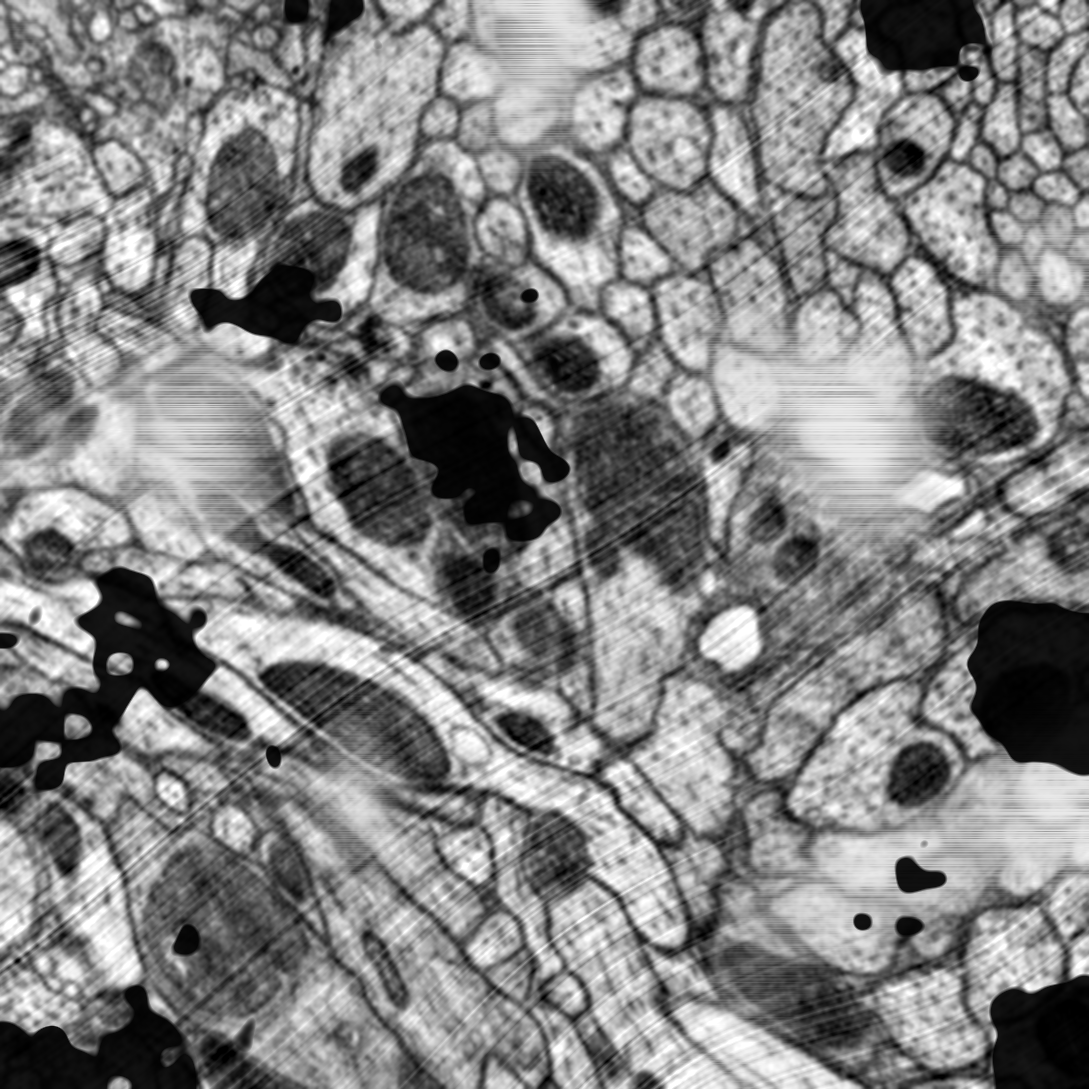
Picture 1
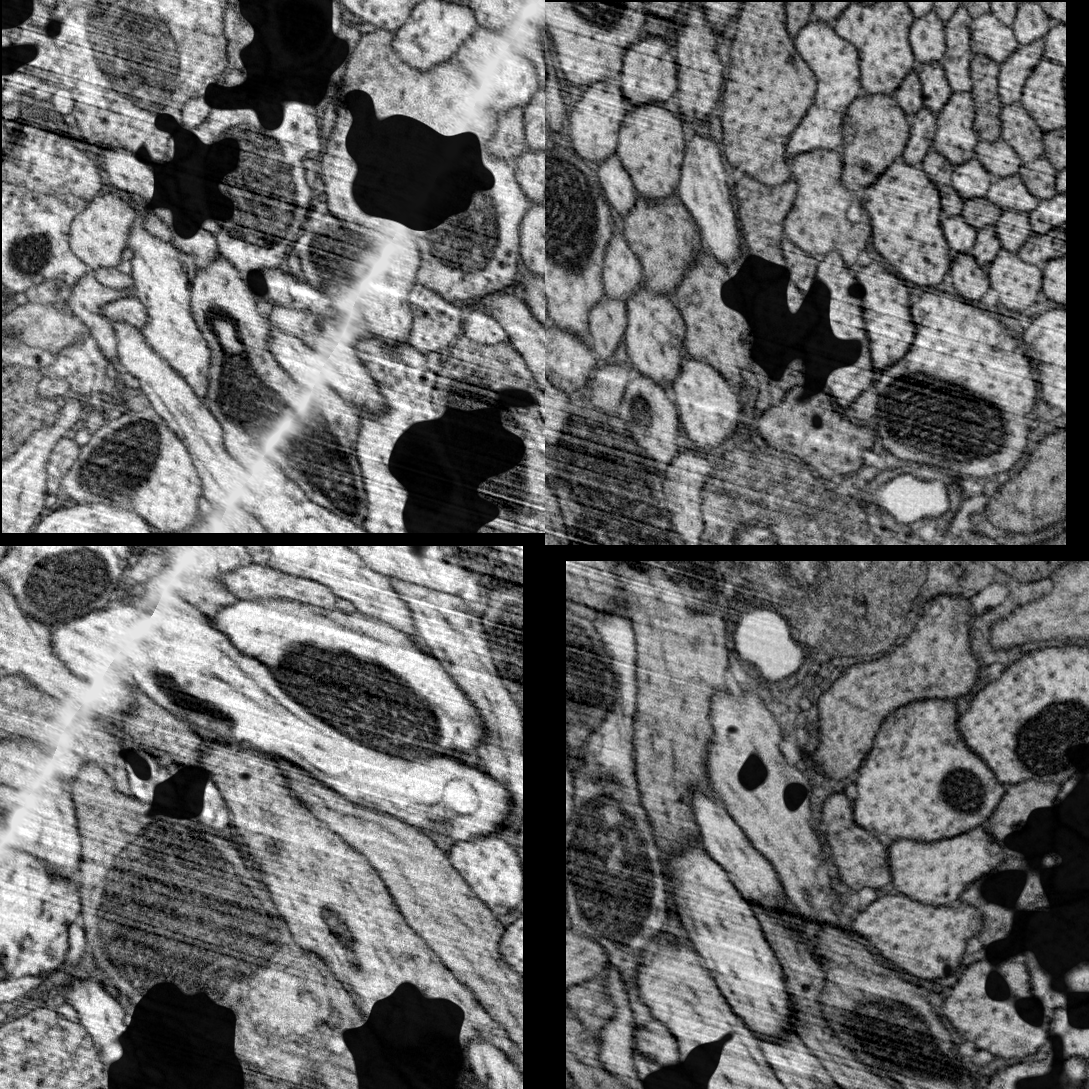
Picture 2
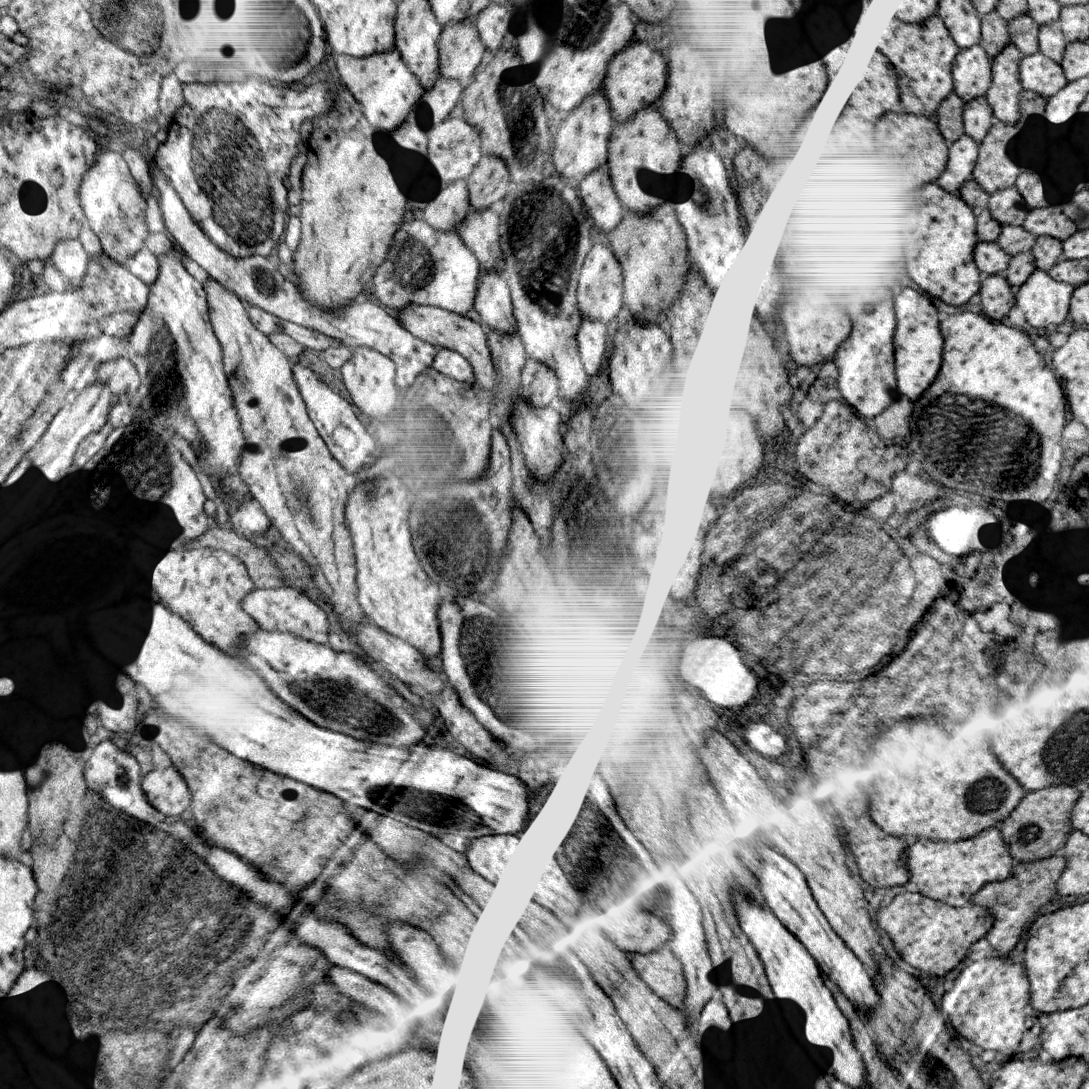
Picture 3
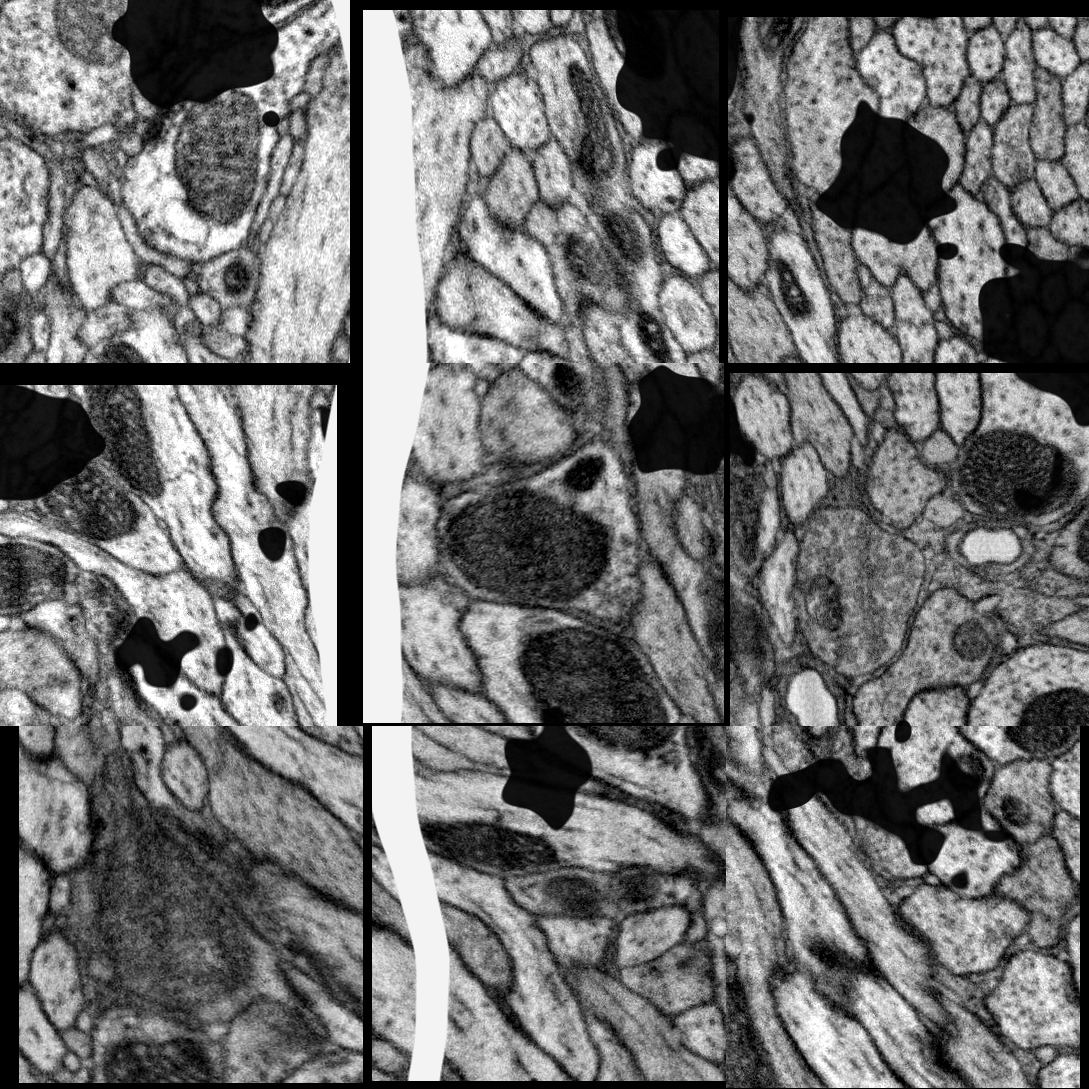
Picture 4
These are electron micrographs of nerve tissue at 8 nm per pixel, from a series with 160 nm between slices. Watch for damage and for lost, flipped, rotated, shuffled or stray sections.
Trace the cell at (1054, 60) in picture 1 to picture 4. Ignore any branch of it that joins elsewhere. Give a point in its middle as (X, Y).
(1077, 89)

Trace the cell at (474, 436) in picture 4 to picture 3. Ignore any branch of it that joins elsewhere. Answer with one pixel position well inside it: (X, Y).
(370, 379)

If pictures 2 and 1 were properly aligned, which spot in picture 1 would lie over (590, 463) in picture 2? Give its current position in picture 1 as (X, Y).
(622, 493)

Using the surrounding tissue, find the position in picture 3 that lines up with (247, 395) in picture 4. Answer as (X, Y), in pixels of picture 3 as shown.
(300, 357)

